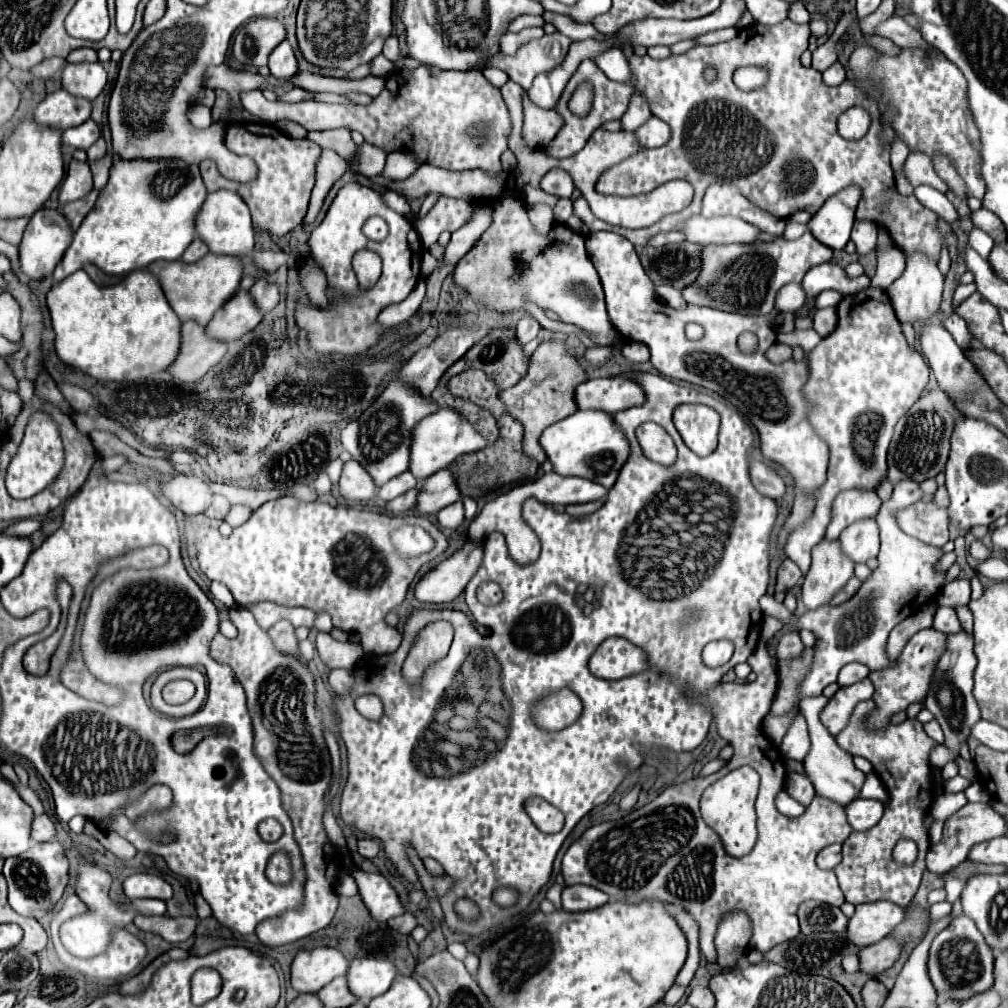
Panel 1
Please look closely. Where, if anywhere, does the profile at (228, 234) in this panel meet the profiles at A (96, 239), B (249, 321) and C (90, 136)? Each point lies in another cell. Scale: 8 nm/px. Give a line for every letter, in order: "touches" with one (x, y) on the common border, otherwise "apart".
A: touches (197, 215)
B: apart
C: apart

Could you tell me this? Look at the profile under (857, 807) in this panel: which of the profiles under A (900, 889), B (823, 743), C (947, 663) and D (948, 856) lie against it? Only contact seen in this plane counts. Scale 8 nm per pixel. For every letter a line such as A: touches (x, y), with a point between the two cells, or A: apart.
A: touches (874, 825)
B: touches (851, 802)
C: apart
D: apart

